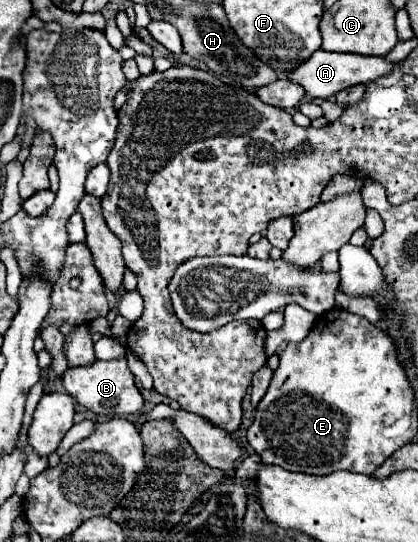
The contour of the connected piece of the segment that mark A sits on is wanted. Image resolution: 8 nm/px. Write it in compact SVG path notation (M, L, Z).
M317 50L307 62L303 62L303 66L297 66L295 70L291 70L291 74L287 74L287 78L291 82L303 86L303 90L309 98L327 100L327 98L331 98L331 94L337 94L359 82L361 84L371 82L373 78L379 78L379 76L391 72L393 68L395 68L395 64L391 64L379 56L357 56L357 54L337 54L337 52Z

